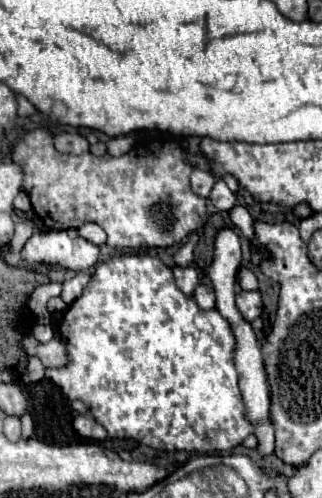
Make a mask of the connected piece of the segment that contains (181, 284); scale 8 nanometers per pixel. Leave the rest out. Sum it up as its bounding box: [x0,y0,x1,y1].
[174,266,200,296]

